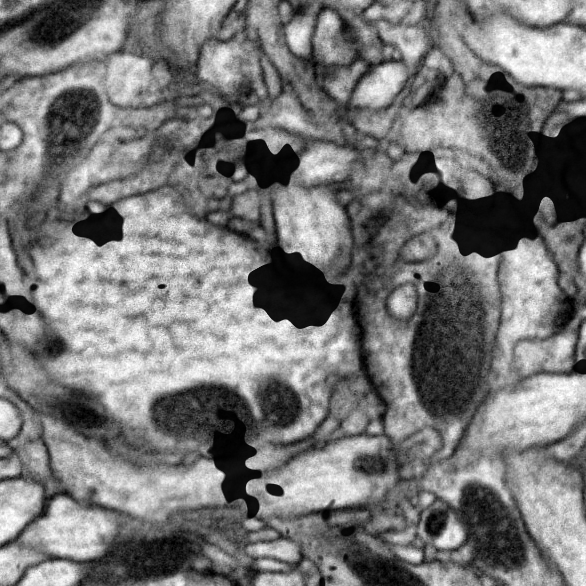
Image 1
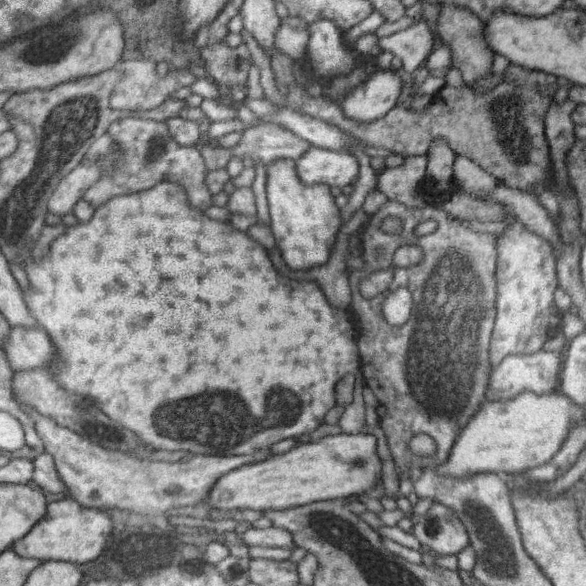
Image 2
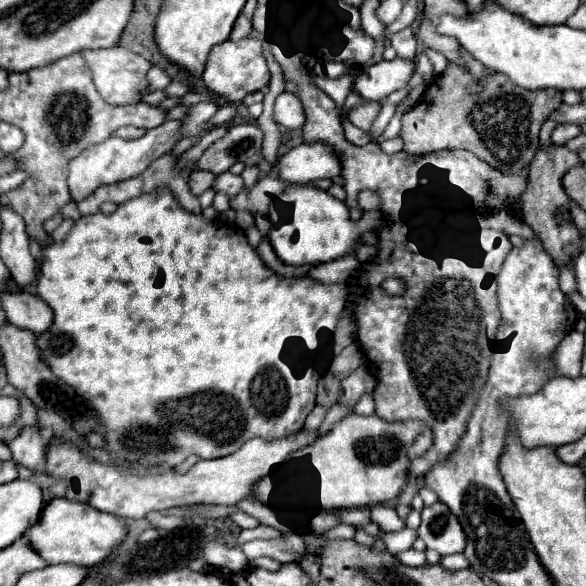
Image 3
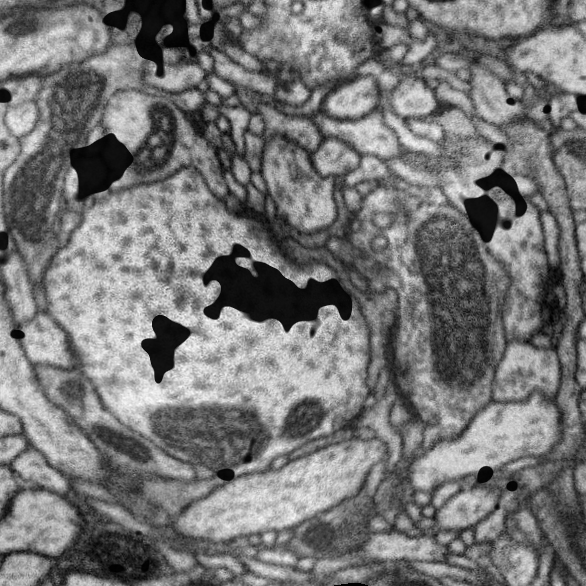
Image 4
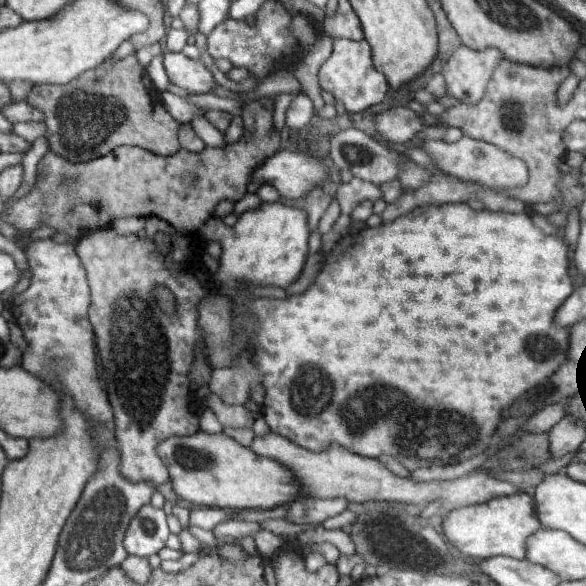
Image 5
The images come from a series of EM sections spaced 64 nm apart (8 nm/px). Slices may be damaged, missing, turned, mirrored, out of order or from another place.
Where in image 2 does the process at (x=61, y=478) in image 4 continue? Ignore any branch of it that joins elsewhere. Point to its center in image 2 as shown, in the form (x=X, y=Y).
(x=46, y=475)

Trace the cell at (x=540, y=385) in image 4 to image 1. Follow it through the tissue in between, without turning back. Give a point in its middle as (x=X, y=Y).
(x=556, y=354)

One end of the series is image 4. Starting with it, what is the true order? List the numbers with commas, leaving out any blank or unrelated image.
4, 2, 1, 3, 5

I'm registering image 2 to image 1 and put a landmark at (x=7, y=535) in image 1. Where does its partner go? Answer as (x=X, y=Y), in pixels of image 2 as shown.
(x=14, y=538)

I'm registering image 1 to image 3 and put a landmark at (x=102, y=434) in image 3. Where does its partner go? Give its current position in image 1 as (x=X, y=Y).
(x=102, y=433)

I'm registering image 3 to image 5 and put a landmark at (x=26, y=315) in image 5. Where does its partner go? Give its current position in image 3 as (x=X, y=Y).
(x=563, y=322)

